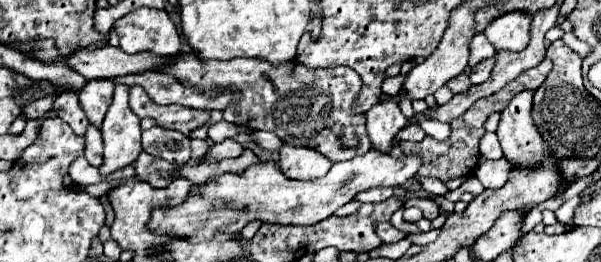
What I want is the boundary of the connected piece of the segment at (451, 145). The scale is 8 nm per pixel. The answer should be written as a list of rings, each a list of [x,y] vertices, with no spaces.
[[[544,57],[536,67],[524,71],[522,75],[518,75],[512,83],[504,85],[498,93],[494,93],[494,95],[490,95],[490,97],[484,97],[484,99],[478,99],[460,119],[454,119],[454,121],[450,123],[452,133],[450,133],[450,137],[448,137],[446,141],[436,141],[436,139],[432,139],[432,137],[426,137],[422,143],[416,143],[412,149],[410,149],[408,143],[400,143],[402,149],[404,149],[404,153],[408,153],[408,155],[420,155],[422,167],[420,167],[418,173],[424,175],[424,177],[436,177],[436,179],[440,179],[440,181],[450,181],[450,179],[464,177],[464,175],[472,173],[472,171],[476,169],[476,165],[478,165],[478,159],[480,159],[478,141],[480,141],[482,135],[484,135],[484,123],[486,123],[486,119],[488,119],[486,115],[492,115],[492,113],[496,113],[496,111],[498,111],[498,113],[504,111],[504,107],[510,103],[512,95],[518,95],[520,91],[526,91],[526,89],[536,91],[536,89],[544,83],[544,79],[546,79],[546,75],[550,73],[550,69],[552,69],[552,61],[550,61],[548,57]]]

